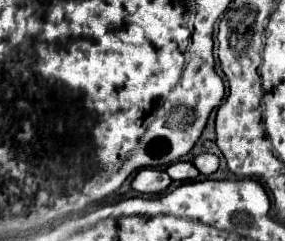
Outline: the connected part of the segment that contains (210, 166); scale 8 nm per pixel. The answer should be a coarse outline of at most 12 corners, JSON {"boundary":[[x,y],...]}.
{"boundary":[[213,153],[195,157],[195,167],[207,177],[219,169]]}

